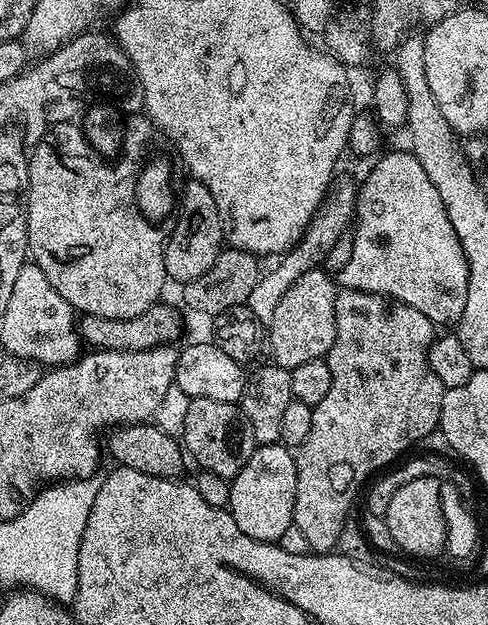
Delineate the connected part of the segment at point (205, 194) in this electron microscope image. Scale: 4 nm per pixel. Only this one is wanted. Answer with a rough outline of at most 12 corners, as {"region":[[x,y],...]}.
{"region":[[189,181],[165,245],[184,285],[215,265],[225,234],[207,185]]}

